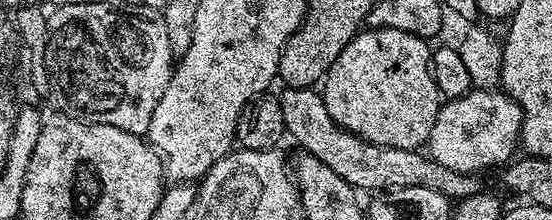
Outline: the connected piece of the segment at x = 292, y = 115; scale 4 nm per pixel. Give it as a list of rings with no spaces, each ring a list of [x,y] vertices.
[[[286,87],[282,91],[278,100],[287,134],[293,136],[305,152],[328,165],[358,191],[372,189],[371,191],[385,193],[395,187],[423,187],[436,189],[449,196],[452,201],[457,201],[464,197],[472,197],[472,193],[480,193],[484,189],[484,183],[478,180],[481,178],[477,174],[448,169],[421,150],[380,147],[365,139],[359,139],[350,131],[343,131],[332,121],[321,94],[315,88]]]

